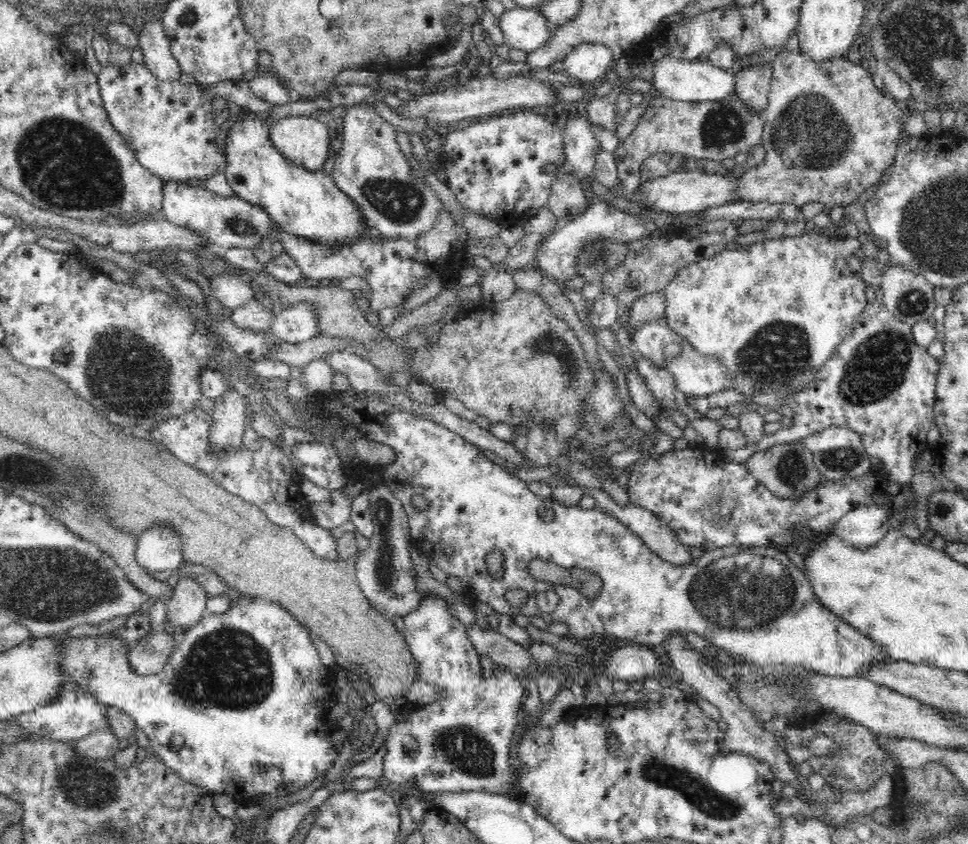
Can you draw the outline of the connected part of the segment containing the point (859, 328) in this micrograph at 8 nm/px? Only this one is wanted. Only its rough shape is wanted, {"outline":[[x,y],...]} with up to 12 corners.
{"outline":[[870,296],[792,426],[728,462],[828,427],[910,483],[935,427],[937,358]]}

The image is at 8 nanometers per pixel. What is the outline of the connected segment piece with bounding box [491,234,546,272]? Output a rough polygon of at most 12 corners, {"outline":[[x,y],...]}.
{"outline":[[527,234],[505,259],[492,264],[510,272],[533,265],[544,234]]}

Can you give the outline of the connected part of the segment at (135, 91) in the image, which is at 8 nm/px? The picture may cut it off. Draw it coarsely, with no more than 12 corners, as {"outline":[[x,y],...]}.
{"outline":[[144,64],[98,74],[110,124],[146,171],[227,168],[212,101]]}

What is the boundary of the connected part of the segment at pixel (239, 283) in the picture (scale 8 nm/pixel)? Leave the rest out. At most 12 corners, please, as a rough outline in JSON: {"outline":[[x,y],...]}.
{"outline":[[228,273],[211,280],[210,295],[232,311],[256,298],[250,283]]}

